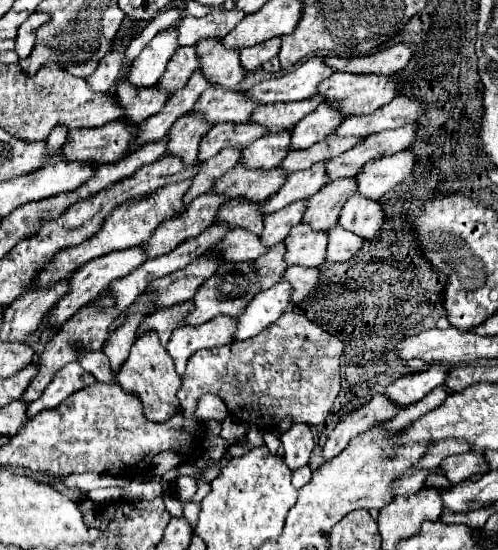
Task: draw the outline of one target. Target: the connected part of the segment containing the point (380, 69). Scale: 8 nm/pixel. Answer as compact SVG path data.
M398 43L394 47L388 47L376 55L366 55L366 57L354 57L354 59L342 59L342 57L334 57L328 55L322 61L332 67L334 71L340 73L354 73L354 75L394 75L400 69L404 69L410 61L412 53L406 45Z

